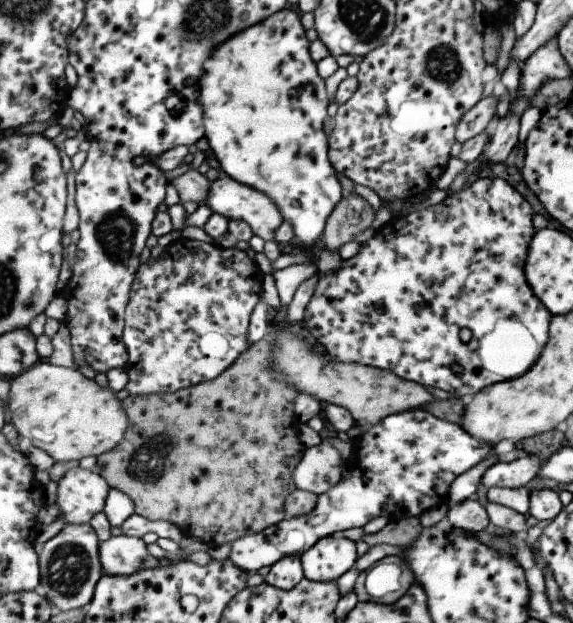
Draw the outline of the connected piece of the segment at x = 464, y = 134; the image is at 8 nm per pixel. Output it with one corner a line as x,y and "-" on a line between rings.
492,95
481,99
470,111
465,113
462,121
457,125
457,141
463,144
465,141
484,132
496,117
497,105
500,97

